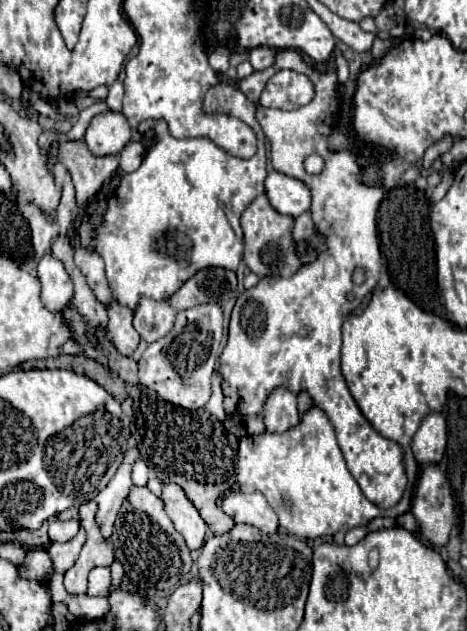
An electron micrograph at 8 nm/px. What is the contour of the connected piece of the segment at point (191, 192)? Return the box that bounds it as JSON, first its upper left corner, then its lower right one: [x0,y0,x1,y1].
[80,82,266,308]

